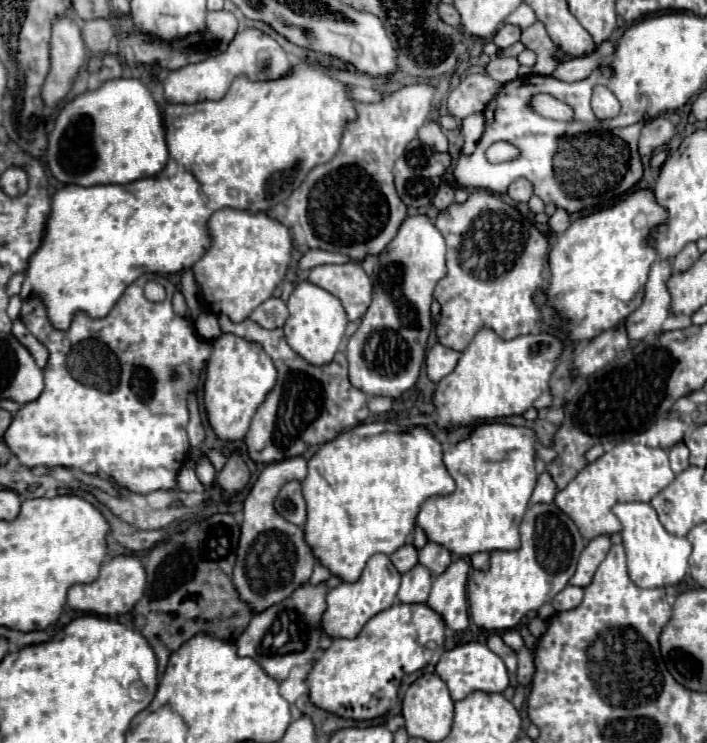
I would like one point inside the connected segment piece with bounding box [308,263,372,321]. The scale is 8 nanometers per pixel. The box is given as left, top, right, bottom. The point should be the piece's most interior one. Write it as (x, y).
(349, 282)

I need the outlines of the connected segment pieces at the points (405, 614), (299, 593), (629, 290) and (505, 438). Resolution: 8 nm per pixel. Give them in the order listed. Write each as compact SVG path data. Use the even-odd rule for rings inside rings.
M396 603L390 609L384 609L382 613L374 615L354 639L334 639L334 643L318 655L316 665L308 677L310 699L316 707L324 711L350 717L356 721L380 717L398 703L400 679L408 673L422 669L430 661L432 653L428 649L428 643L436 641L436 645L442 645L444 635L446 635L446 623L438 611L430 609L426 603Z
M326 581L312 585L300 585L288 599L268 607L262 613L256 613L246 627L246 631L238 637L238 655L240 657L254 657L266 669L270 677L276 681L284 681L294 665L302 665L314 659L314 653L320 649L320 635L322 635L322 613L326 611L326 595L330 587ZM276 635L278 635L278 653L276 653Z
M636 189L626 195L620 203L600 209L596 213L578 217L550 249L550 303L568 317L566 329L574 341L592 339L598 333L620 325L644 297L644 285L650 271L650 265L658 259L658 253L652 243L652 233L662 231L668 221L668 211L658 205L652 189Z
M482 423L478 425L466 439L458 441L456 445L444 451L444 463L450 475L456 481L456 489L450 495L430 497L420 513L418 525L426 531L428 541L438 541L438 545L446 545L450 553L456 557L470 557L472 553L480 551L514 551L520 545L518 527L522 515L528 509L532 489L536 485L536 469L534 469L534 455L536 455L536 433L528 427L516 427L508 423Z

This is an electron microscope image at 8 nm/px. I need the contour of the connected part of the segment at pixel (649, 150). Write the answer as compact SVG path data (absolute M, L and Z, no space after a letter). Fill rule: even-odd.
M656 117L650 123L646 123L642 127L642 135L638 143L640 155L654 155L662 145L666 145L672 139L674 131L676 127L666 117Z

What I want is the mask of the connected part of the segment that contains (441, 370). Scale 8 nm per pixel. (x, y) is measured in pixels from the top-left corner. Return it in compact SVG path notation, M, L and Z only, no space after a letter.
M436 343L428 351L428 359L426 359L428 377L432 381L440 381L442 377L446 377L456 367L458 359L460 359L460 351L454 351L450 347L444 347L442 343Z

